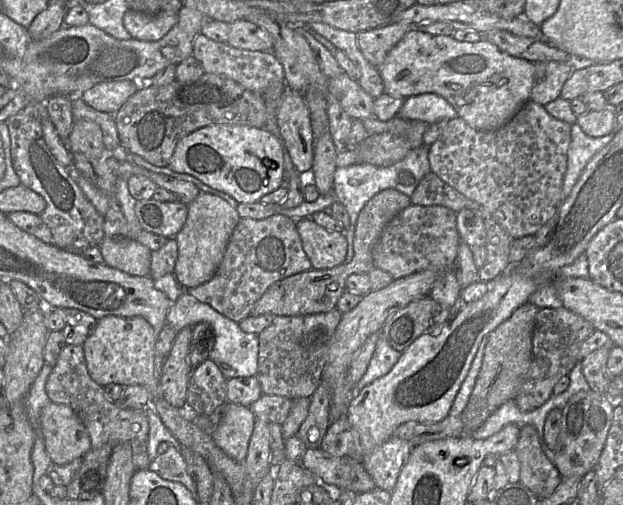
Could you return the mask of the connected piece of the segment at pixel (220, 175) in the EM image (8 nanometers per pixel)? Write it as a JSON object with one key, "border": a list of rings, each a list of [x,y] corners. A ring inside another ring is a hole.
{"border":[[[217,124],[199,128],[183,137],[174,150],[168,167],[177,173],[196,177],[206,185],[220,190],[239,203],[260,202],[260,199],[278,189],[285,180],[283,142],[264,128]]]}

